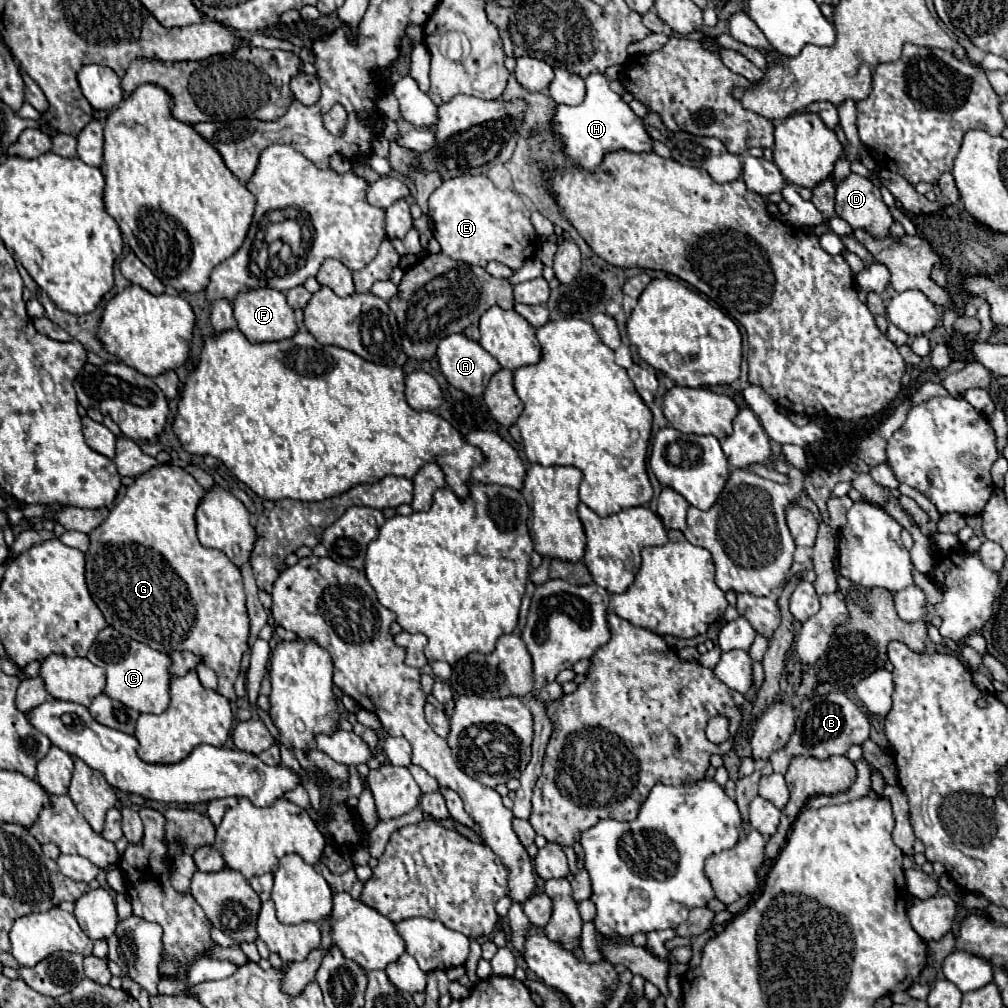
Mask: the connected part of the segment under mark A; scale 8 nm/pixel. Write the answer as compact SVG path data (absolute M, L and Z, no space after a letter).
M460 333L444 337L436 355L446 381L470 397L480 397L492 375L500 371L498 361L488 351Z

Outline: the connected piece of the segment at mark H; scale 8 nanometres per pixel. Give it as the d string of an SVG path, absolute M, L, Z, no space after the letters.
M592 73L586 79L586 99L580 105L556 105L554 131L564 141L568 155L588 171L592 171L606 153L616 149L634 153L652 151L652 139L644 131L640 117L636 117L622 97L610 89L610 83L602 73Z

